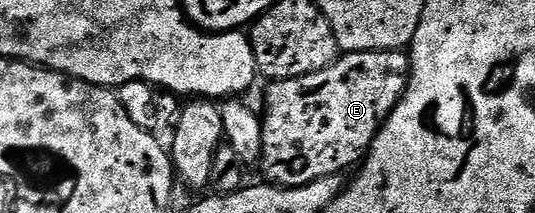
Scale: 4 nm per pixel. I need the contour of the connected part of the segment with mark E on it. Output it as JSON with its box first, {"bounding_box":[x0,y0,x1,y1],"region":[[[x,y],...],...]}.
{"bounding_box":[259,50,409,187],"region":[[[404,50],[351,51],[327,69],[270,82],[261,119],[259,170],[270,184],[302,187],[328,175],[341,175],[348,167],[356,168],[407,84],[409,56]]]}

